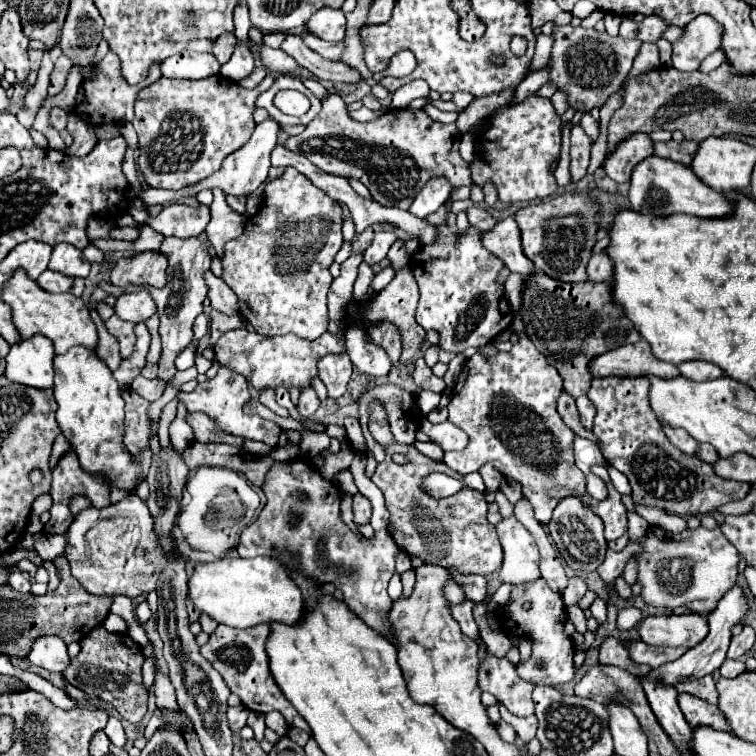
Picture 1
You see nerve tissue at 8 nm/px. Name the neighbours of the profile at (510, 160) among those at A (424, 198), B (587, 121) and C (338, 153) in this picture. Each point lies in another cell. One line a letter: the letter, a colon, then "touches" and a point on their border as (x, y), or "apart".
A: apart
B: apart
C: touches (471, 174)

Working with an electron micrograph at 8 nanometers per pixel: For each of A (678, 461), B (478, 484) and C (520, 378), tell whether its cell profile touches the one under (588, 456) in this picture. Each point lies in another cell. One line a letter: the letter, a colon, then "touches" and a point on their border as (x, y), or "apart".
A: touches (602, 453)
B: apart
C: touches (574, 458)

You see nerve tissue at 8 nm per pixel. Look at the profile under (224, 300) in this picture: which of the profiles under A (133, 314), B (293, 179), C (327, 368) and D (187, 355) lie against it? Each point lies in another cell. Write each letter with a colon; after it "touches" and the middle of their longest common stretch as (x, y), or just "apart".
A: apart
B: touches (232, 291)
C: apart
D: apart

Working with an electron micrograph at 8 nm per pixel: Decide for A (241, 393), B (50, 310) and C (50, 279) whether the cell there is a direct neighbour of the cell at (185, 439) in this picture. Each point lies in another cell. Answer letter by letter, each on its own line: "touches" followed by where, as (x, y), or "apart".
A: touches (184, 405)
B: apart
C: apart

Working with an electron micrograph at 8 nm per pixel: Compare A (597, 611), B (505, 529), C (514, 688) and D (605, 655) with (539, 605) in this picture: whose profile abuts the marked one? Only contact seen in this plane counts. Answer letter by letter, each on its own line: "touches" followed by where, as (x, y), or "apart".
A: apart
B: touches (526, 583)
C: touches (522, 678)
D: apart

